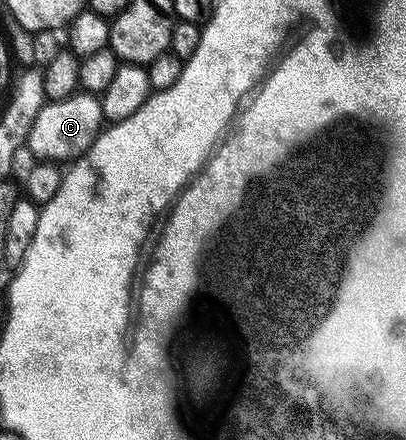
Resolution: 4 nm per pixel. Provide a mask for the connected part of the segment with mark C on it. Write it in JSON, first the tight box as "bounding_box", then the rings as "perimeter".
{"bounding_box":[26,91,106,163],"perimeter":[[[78,91],[71,97],[53,100],[40,115],[33,125],[32,130],[26,138],[26,149],[33,153],[37,162],[63,163],[62,161],[75,162],[83,158],[101,136],[102,130],[106,125],[106,114],[99,96],[85,91]]]}

